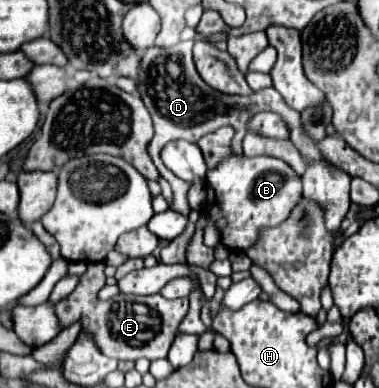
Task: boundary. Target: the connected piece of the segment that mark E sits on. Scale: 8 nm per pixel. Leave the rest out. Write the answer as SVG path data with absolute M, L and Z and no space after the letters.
M103 263L89 264L88 271L80 277L78 287L66 299L56 303L58 319L62 321L62 325L72 325L80 321L86 331L94 333L96 345L108 357L120 361L136 361L140 357L146 357L150 361L164 359L174 337L178 335L182 319L188 313L188 297L168 301L162 295L118 295L114 297L114 301L98 301L98 291L106 284L106 265Z

